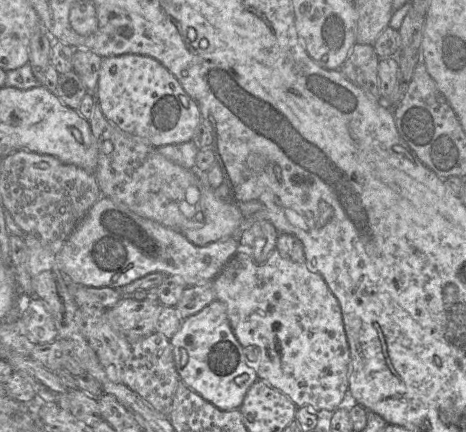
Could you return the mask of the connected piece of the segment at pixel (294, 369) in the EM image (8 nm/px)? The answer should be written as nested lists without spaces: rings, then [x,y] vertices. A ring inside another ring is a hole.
[[[239,243],[239,251],[226,263],[220,273],[213,280],[213,283],[215,299],[225,304],[228,319],[233,327],[237,341],[243,348],[250,345],[255,345],[260,348],[260,363],[256,372],[258,379],[265,381],[273,388],[285,394],[297,407],[310,408],[317,414],[329,415],[337,408],[346,404],[349,398],[349,344],[344,330],[339,302],[318,272],[312,270],[305,261],[294,262],[288,259],[281,255],[277,249],[270,254],[264,263],[256,263],[253,261],[248,250],[240,248]]]

